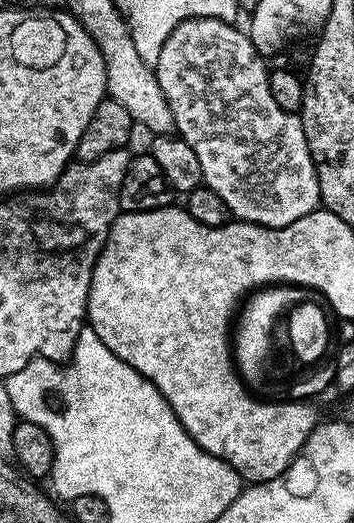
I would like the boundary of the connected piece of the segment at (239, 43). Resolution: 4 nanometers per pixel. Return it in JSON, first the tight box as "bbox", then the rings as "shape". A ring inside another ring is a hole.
{"bbox":[156,16,320,228],"shape":[[[191,16],[180,22],[160,50],[156,75],[174,114],[177,135],[188,142],[188,146],[196,150],[196,158],[200,158],[205,187],[216,190],[216,194],[224,198],[231,217],[265,228],[283,228],[319,207],[320,186],[304,138],[301,115],[276,106],[270,89],[270,72],[262,61],[265,59],[249,35],[234,26],[215,16]]]}

